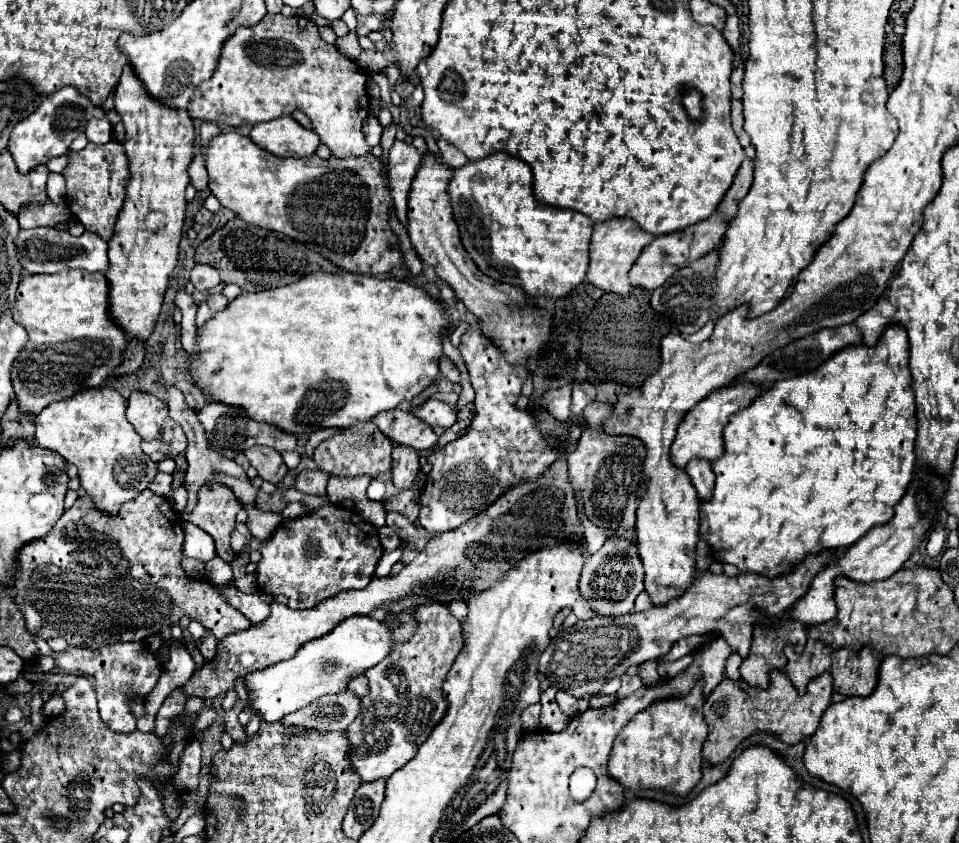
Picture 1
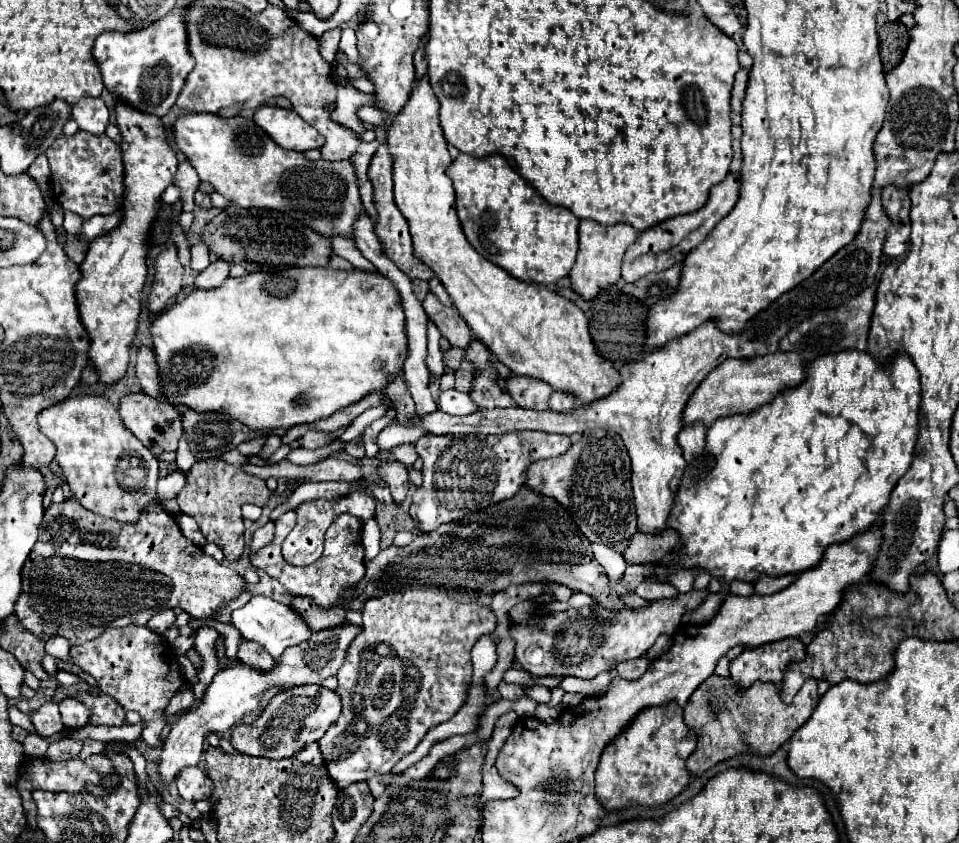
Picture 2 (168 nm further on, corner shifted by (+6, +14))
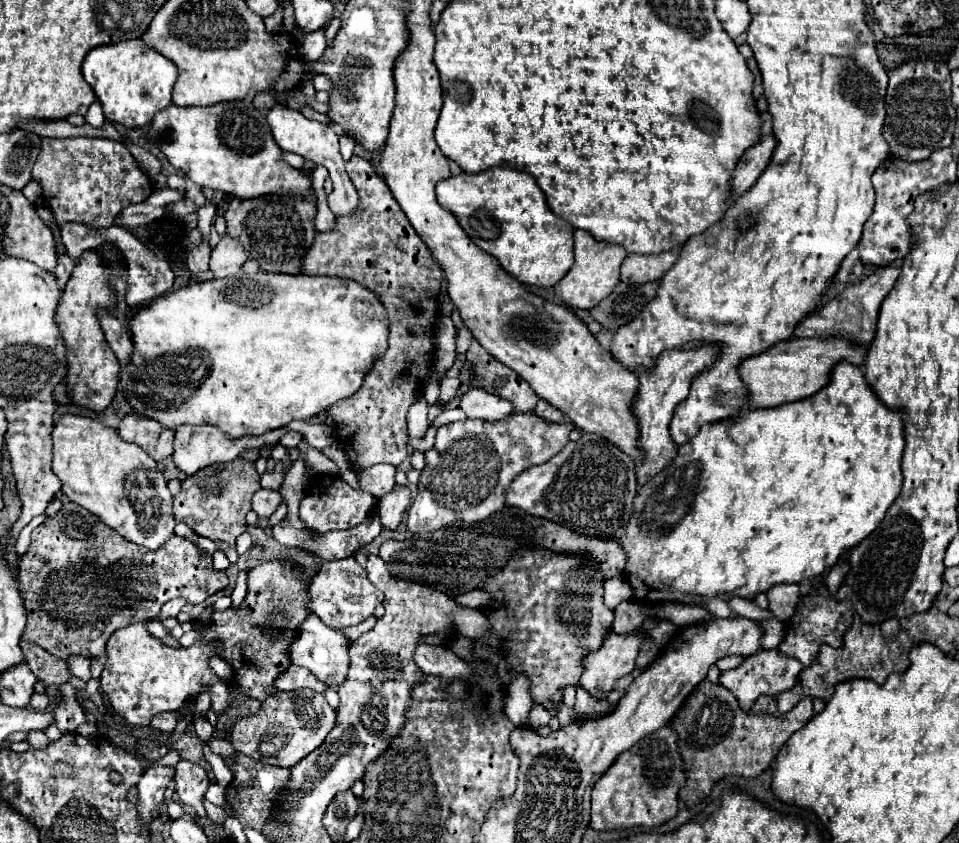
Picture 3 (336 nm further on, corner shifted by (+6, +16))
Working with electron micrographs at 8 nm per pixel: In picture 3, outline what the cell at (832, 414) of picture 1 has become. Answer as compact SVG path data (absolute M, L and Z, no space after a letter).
M842 360L832 372L828 384L818 390L814 396L808 396L798 402L790 402L784 406L764 408L764 410L748 410L740 414L736 420L720 420L712 424L704 424L700 432L684 446L678 448L678 456L674 462L662 470L654 480L650 480L634 498L634 514L630 516L626 534L618 540L626 554L626 578L634 588L634 600L638 602L690 602L694 596L722 596L724 600L732 596L754 598L758 592L766 592L774 584L782 582L802 582L802 578L816 578L824 574L830 566L834 566L844 550L860 544L876 526L884 520L886 510L896 500L902 488L902 470L900 460L904 454L904 418L902 410L892 410L884 402L878 400L876 392L866 386L864 374L858 366Z

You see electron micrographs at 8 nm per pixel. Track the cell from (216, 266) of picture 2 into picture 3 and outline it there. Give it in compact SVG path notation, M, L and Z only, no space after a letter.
M222 236L222 240L212 250L210 270L212 270L214 278L236 276L246 260L248 260L248 252L240 246L240 242L234 238Z

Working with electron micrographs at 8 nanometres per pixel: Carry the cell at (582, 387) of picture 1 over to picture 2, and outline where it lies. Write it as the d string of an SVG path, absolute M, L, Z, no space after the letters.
M552 392L550 402L548 402L548 408L554 412L568 412L576 406L578 406L578 402L574 398L570 398L568 394L558 394L558 392Z

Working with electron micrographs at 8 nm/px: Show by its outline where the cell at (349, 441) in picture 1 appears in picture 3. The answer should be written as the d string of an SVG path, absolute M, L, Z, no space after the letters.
M290 430L290 432L286 432L286 434L280 438L280 444L282 444L282 446L286 446L286 448L290 450L290 448L296 448L302 440L304 440L304 436L302 436L300 432Z

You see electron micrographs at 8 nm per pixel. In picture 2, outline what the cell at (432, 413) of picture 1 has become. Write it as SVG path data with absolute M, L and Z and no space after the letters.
M446 390L440 394L440 402L438 408L446 414L454 414L454 416L466 416L478 410L478 404L470 398L470 394L462 394L458 390Z

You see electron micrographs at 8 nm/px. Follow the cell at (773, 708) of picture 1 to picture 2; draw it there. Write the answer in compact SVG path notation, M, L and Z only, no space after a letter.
M710 676L702 682L684 706L684 722L696 734L698 746L688 758L686 768L694 776L702 776L722 760L730 760L738 754L770 756L784 746L790 736L812 716L818 704L818 682L808 680L794 702L788 706L778 698L778 686L772 682L754 682L748 690L740 692L730 678Z

